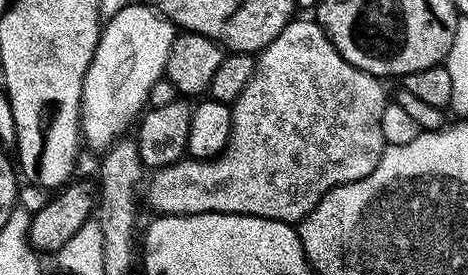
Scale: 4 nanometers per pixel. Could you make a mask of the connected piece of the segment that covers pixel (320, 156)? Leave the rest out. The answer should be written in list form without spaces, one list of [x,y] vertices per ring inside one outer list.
[[[300,18],[288,22],[283,28],[283,32],[279,32],[279,36],[275,36],[275,40],[271,40],[271,44],[256,55],[255,76],[251,76],[251,84],[247,84],[247,88],[243,88],[243,96],[239,96],[239,100],[234,102],[231,107],[233,123],[231,124],[229,143],[225,151],[217,158],[182,160],[176,162],[173,166],[164,166],[162,170],[153,170],[150,173],[149,187],[146,188],[145,194],[143,190],[143,202],[144,205],[146,202],[154,210],[152,212],[154,215],[250,214],[260,218],[300,224],[320,204],[323,196],[327,196],[327,192],[331,192],[337,186],[351,184],[355,180],[363,180],[363,176],[375,172],[375,164],[379,164],[379,160],[386,148],[383,140],[383,108],[387,101],[387,95],[385,95],[386,83],[374,74],[368,74],[351,64],[347,64],[347,60],[343,60],[343,56],[339,56],[335,44],[331,44],[331,40],[326,36],[325,29],[321,27],[320,22],[316,20],[308,22],[307,19]]]

